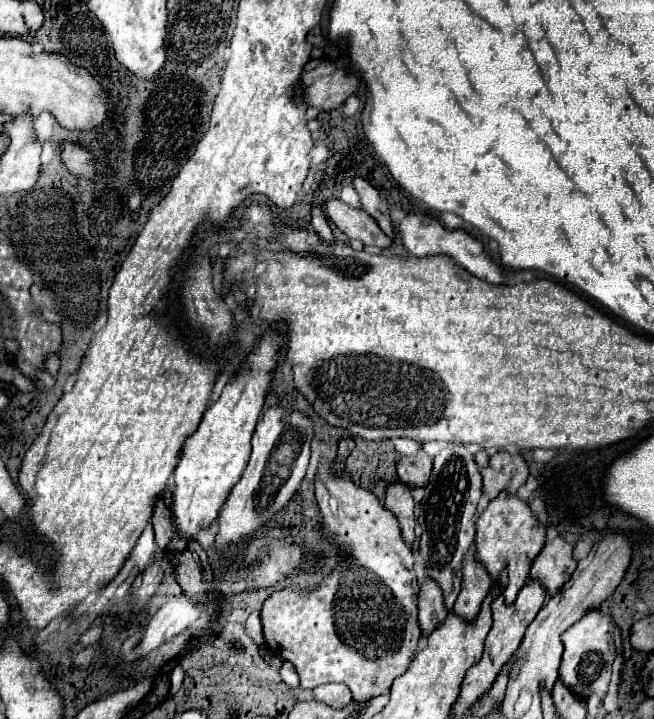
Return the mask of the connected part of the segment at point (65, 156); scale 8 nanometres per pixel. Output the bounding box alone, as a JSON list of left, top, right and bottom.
[61,143,95,179]

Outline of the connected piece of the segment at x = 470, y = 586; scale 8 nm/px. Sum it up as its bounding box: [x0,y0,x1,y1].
[453,549,493,623]

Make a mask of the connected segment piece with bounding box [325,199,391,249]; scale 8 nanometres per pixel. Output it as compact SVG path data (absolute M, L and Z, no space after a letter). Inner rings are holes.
M327 199L325 213L349 239L357 239L363 245L375 245L381 249L389 247L389 243L391 243L391 239L375 223L375 219L371 219L361 209L349 207L341 199Z

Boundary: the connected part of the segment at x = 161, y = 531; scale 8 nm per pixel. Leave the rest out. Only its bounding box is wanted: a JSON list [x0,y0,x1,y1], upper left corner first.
[151,489,173,547]

